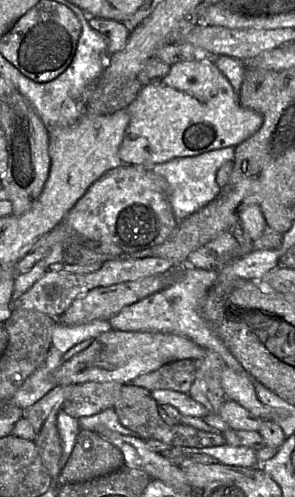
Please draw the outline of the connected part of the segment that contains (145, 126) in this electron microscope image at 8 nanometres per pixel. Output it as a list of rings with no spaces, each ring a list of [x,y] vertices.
[[[211,59],[171,65],[163,79],[142,87],[126,109],[129,124],[118,154],[123,164],[138,166],[152,166],[174,158],[196,156],[225,147],[234,148],[257,132],[263,123],[260,113],[240,105],[238,94]]]

